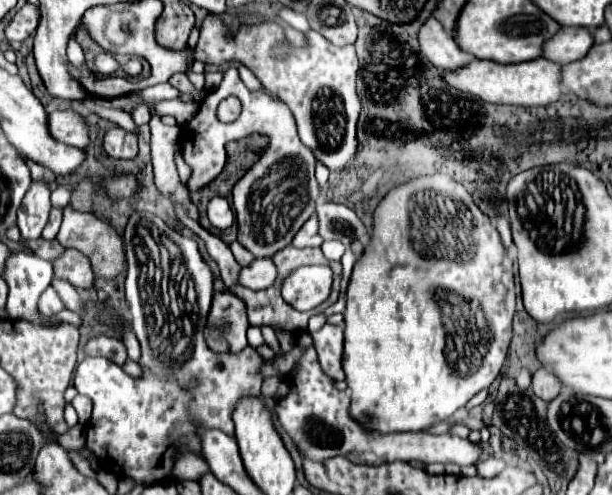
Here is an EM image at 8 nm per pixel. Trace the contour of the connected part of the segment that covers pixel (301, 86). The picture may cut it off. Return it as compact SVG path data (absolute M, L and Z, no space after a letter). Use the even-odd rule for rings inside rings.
M206 16L200 28L200 40L194 58L202 60L204 64L224 64L230 60L240 60L246 68L254 72L254 76L270 94L286 102L296 118L302 144L314 152L316 160L322 162L328 170L344 170L358 148L356 124L360 114L360 100L356 94L356 50L354 46L338 48L314 30L308 32L306 38L308 48L290 52L286 60L272 60L270 48L278 44L278 40L284 40L284 32L278 24L240 26L236 36L230 38L228 26L220 20L220 16Z

